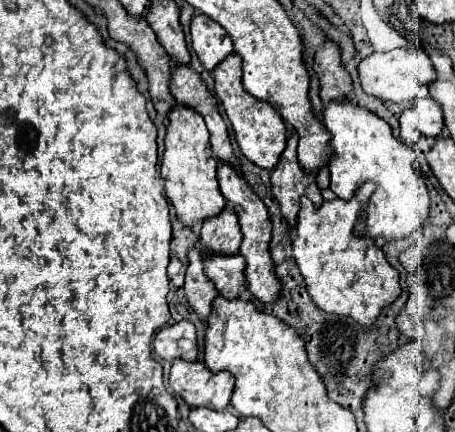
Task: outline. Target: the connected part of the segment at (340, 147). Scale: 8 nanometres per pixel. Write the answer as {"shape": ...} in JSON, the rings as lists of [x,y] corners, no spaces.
{"shape":[[[354,101],[332,103],[332,107],[326,107],[324,125],[332,133],[332,149],[336,153],[330,161],[330,189],[336,193],[336,197],[348,201],[356,195],[362,183],[372,181],[376,185],[366,203],[364,221],[358,221],[354,227],[356,237],[390,241],[404,239],[420,231],[430,213],[430,195],[424,179],[420,179],[412,167],[416,159],[414,149],[394,139],[392,129],[384,119],[356,107]]]}

